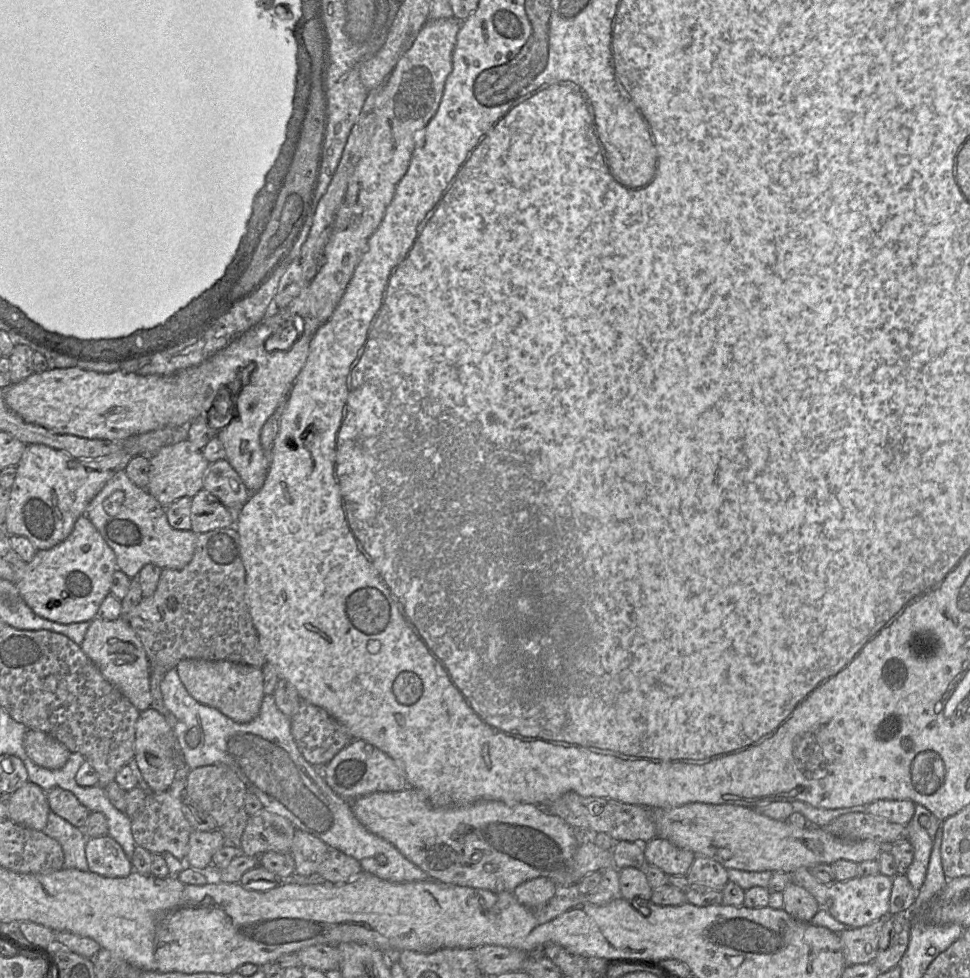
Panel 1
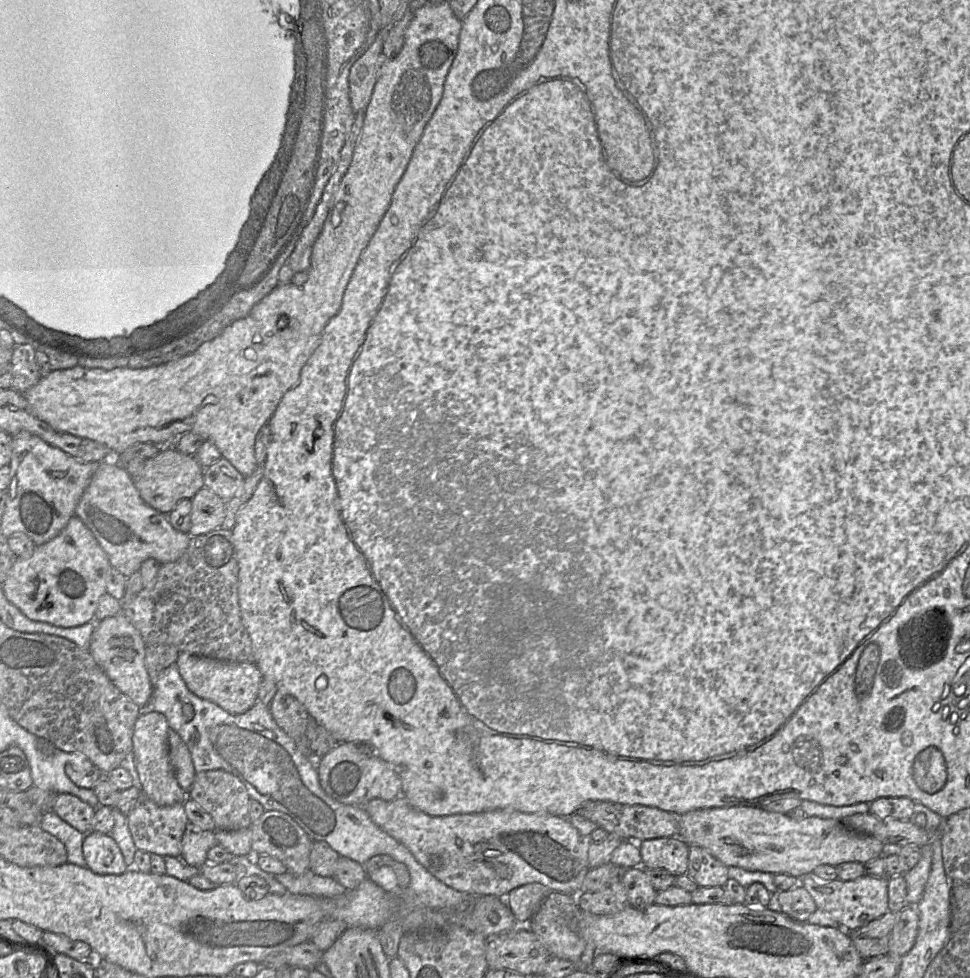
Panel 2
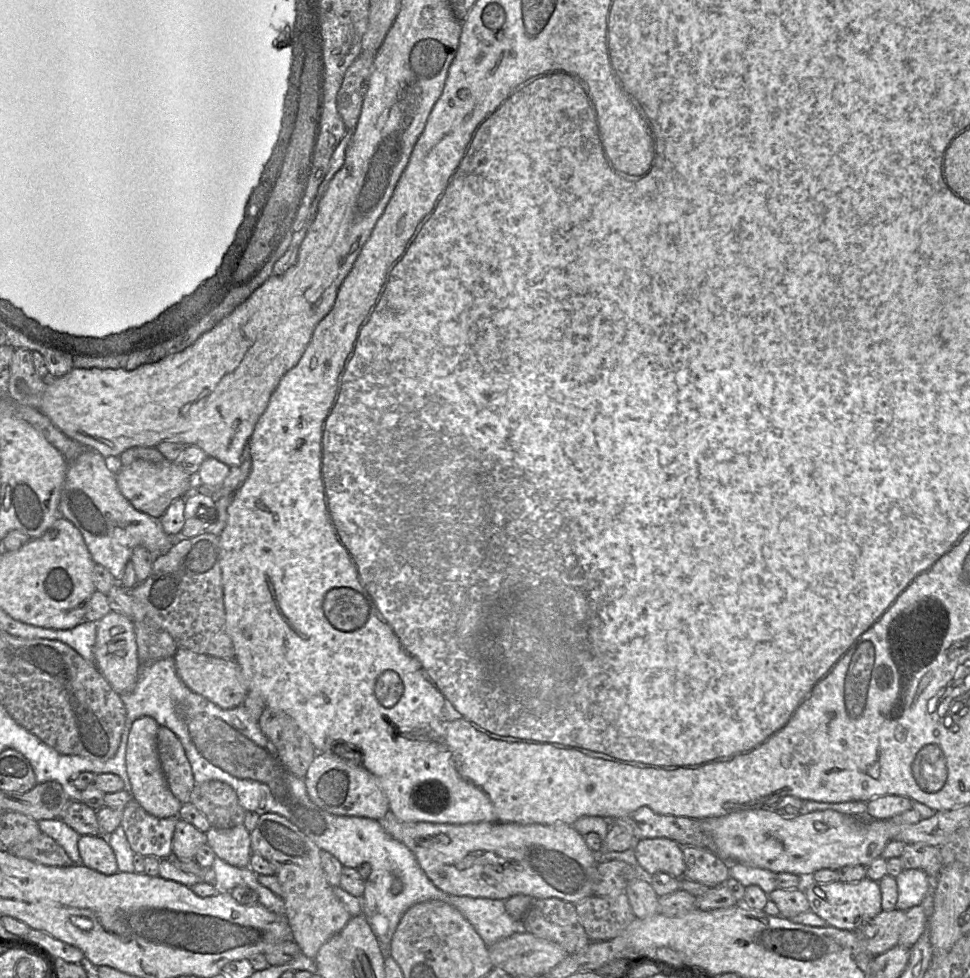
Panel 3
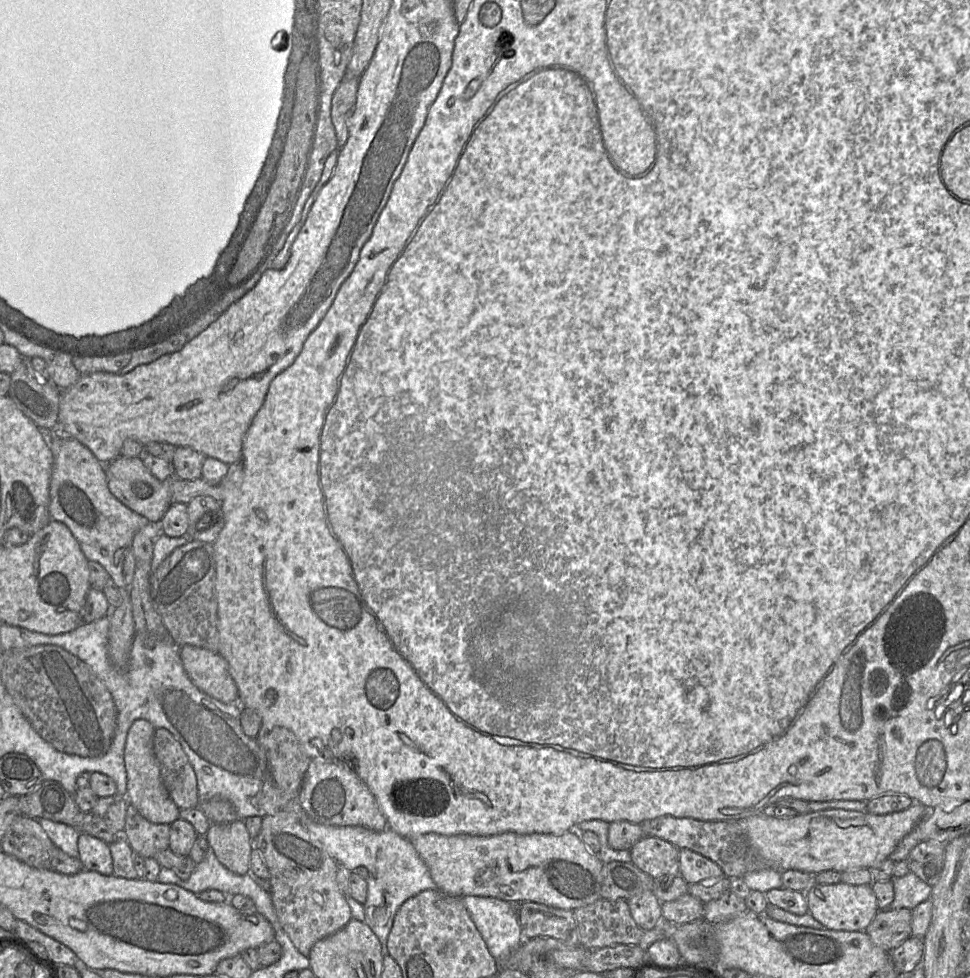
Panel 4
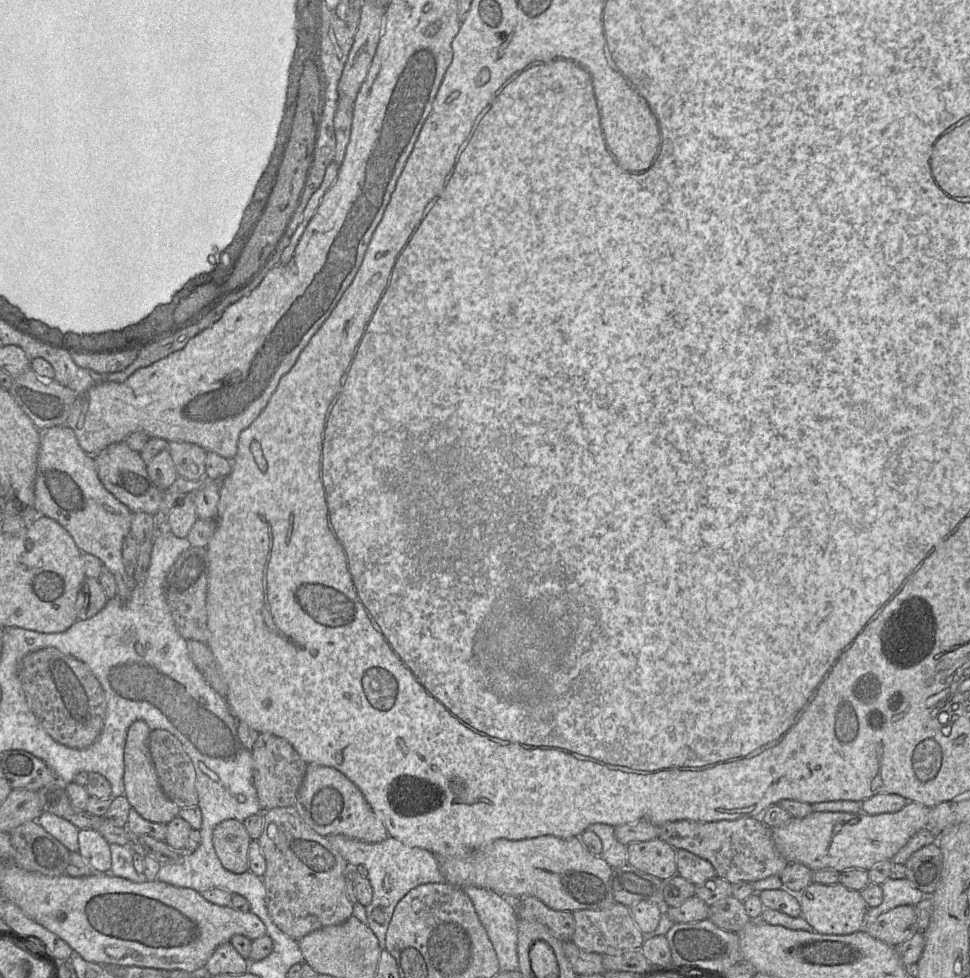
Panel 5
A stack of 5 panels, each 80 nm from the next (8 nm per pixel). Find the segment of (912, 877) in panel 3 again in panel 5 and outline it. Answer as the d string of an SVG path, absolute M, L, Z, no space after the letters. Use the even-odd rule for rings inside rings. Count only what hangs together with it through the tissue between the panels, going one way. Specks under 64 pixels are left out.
M888 878L881 884L883 891L882 903L877 907L869 907L865 915L865 923L873 922L879 915L897 906L916 905L926 895L918 890L907 878Z

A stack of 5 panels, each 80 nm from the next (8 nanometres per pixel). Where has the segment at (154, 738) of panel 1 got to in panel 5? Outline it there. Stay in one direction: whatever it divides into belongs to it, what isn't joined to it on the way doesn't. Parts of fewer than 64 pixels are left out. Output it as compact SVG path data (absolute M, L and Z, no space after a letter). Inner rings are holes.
M143 720L134 721L127 733L124 749L124 796L131 807L144 819L160 824L168 824L179 814L180 808L163 792L149 751L151 730Z

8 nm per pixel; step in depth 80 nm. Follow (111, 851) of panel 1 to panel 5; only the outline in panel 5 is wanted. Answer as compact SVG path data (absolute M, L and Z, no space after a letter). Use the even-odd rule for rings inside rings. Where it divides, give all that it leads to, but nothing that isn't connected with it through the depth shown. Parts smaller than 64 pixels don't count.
M79 830L78 843L78 853L90 866L93 872L102 874L108 874L110 872L110 844L97 830Z

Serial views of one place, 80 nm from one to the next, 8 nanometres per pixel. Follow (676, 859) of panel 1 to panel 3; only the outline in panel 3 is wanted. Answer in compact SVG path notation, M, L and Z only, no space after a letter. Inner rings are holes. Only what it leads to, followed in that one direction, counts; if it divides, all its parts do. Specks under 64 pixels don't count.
M645 838L636 840L633 848L644 875L664 872L678 879L684 877L683 850L677 842L668 838Z

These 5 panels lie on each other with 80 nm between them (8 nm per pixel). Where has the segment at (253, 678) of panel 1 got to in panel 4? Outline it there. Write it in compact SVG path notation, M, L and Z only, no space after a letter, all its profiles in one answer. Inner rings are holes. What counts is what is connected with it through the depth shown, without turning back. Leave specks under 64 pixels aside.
M187 644L181 646L180 657L187 676L200 691L225 704L239 703L237 685L219 653Z

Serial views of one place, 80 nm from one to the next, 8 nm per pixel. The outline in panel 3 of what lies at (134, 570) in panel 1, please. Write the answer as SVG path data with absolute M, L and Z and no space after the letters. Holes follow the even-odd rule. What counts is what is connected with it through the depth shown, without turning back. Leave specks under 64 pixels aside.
M86 449L75 460L69 461L61 490L59 512L82 534L95 563L107 568L120 582L132 551L143 546L155 557L166 554L173 546L171 537L165 533L160 521L138 511L120 492L116 472L110 460L91 449Z

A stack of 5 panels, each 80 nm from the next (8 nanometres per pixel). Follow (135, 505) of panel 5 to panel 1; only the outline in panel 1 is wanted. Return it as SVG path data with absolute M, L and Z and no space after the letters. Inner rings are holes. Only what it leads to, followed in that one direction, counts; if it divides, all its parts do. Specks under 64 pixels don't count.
M186 440L167 445L150 456L150 479L146 490L165 508L182 497L193 498L203 489L210 463L202 452Z

